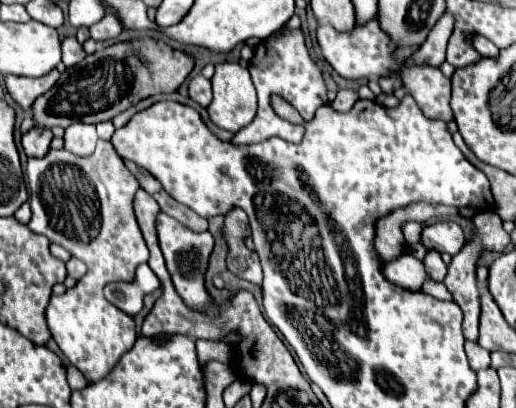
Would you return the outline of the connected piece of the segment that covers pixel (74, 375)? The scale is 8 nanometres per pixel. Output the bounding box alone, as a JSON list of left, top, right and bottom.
[67,366,87,390]

